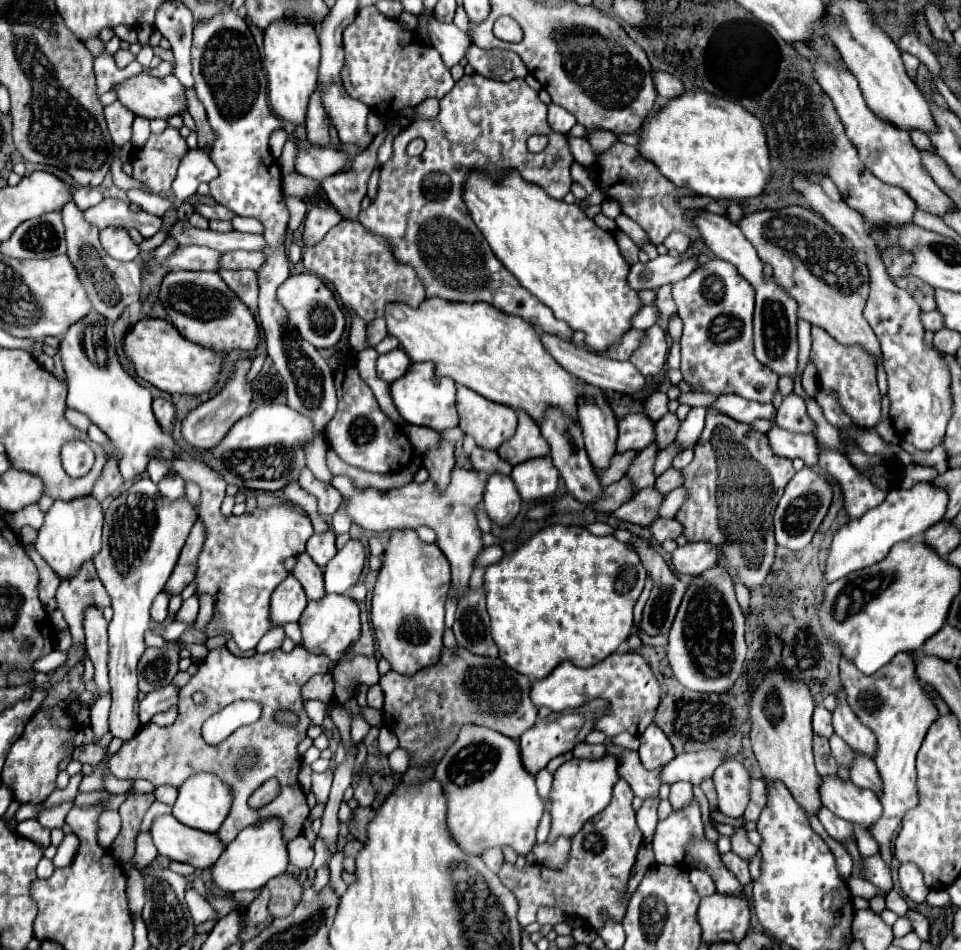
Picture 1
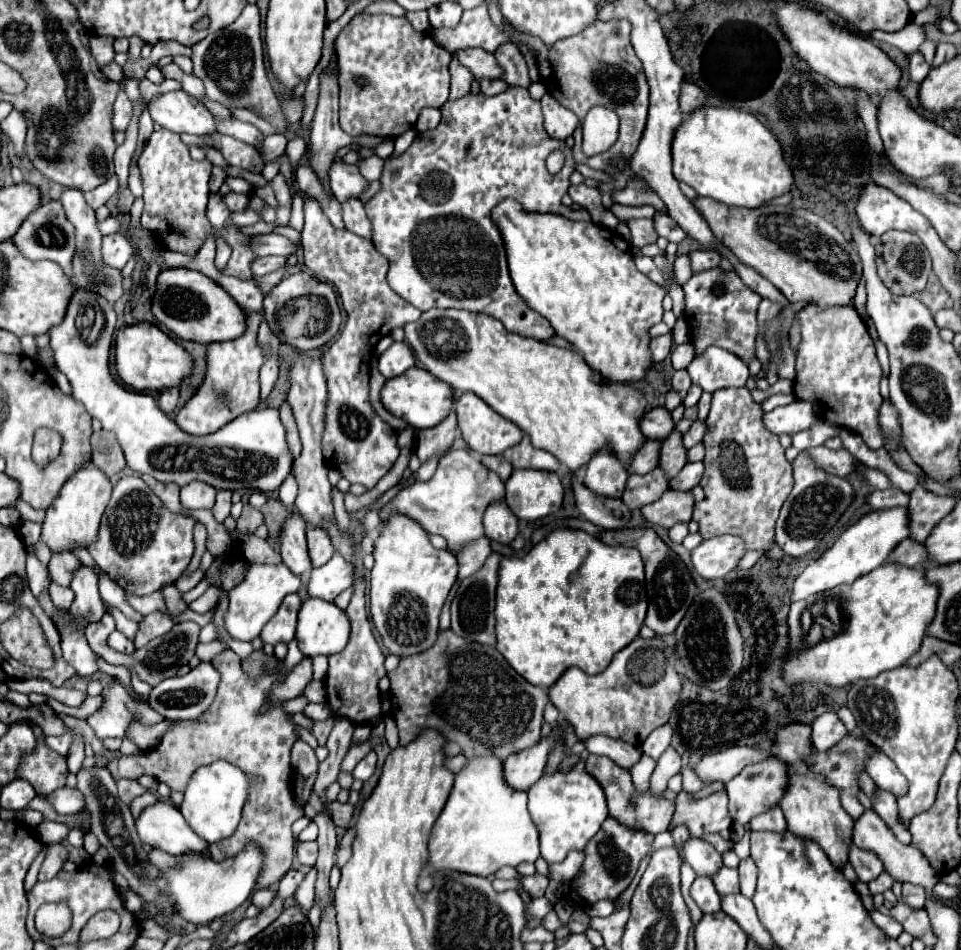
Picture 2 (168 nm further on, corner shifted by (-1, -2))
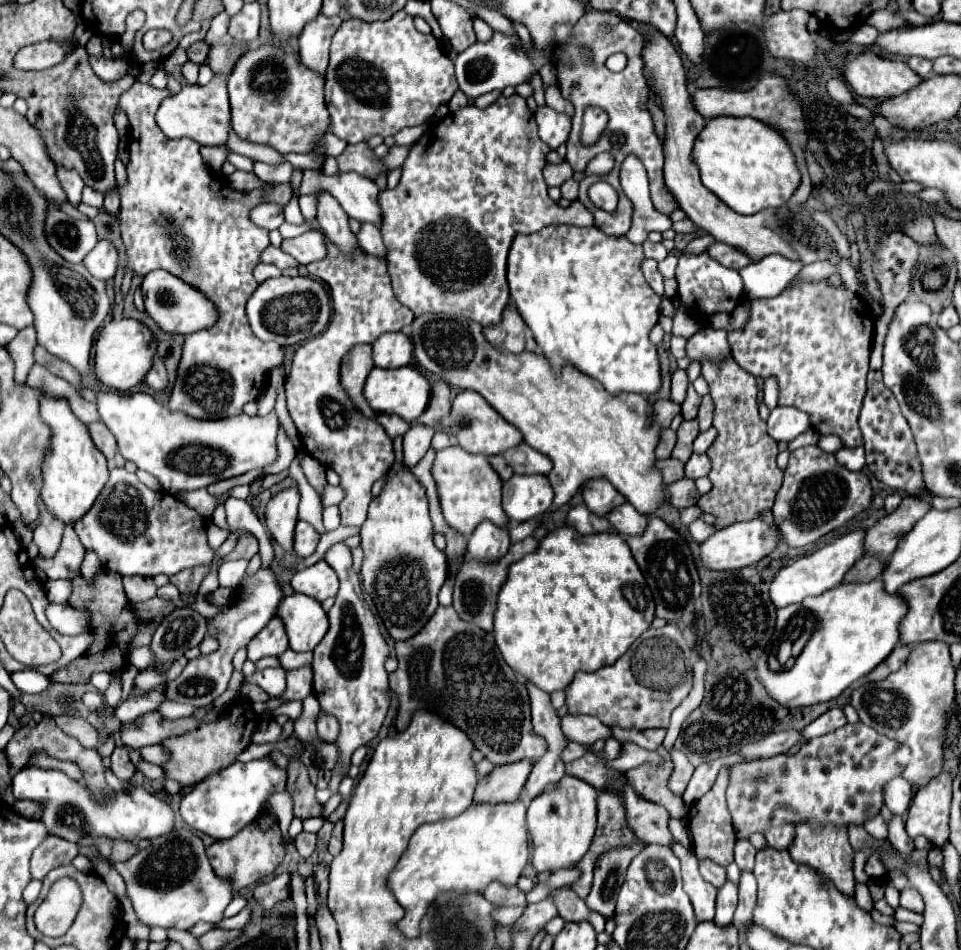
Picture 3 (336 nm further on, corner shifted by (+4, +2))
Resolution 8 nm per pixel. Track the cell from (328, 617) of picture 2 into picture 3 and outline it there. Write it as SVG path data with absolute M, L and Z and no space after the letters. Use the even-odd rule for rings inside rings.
M288 595L280 601L276 617L284 623L292 651L312 651L328 631L322 605L308 595Z

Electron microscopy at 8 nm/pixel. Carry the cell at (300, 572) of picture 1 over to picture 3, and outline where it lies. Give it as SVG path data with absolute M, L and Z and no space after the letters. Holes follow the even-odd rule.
M288 487L276 495L266 505L266 527L270 535L284 547L292 549L294 527L298 521L298 487Z

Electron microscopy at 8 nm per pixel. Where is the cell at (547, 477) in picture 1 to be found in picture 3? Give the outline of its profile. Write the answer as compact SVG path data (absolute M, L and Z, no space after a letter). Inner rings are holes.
M514 475L504 483L502 507L510 521L522 523L552 505L554 493L546 475Z

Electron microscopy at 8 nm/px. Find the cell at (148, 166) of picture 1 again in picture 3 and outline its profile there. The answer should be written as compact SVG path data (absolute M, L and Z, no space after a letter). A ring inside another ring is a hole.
M136 81L122 97L120 107L128 113L130 121L130 141L128 141L128 165L126 165L126 183L118 187L120 193L120 235L126 247L128 263L136 275L140 271L154 271L164 269L184 283L200 289L204 297L208 297L216 309L218 319L212 327L200 329L184 337L182 345L182 359L178 363L178 375L172 385L172 395L168 409L182 411L196 419L224 419L242 413L242 407L250 401L256 401L258 395L264 391L270 369L278 367L284 361L284 349L276 343L260 341L246 319L246 301L256 291L256 279L252 275L254 267L260 263L260 253L270 245L268 229L254 225L248 219L250 209L260 203L276 201L286 205L292 199L290 183L276 183L268 189L256 191L236 191L228 185L226 177L220 177L214 169L210 169L204 159L200 157L200 145L192 139L168 139L164 137L162 129L156 125L154 115L160 107L164 97L172 97L168 89L154 89L148 83Z

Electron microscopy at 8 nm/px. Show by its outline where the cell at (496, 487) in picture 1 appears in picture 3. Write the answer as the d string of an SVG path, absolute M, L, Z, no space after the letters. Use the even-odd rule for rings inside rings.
M482 521L468 539L468 555L480 563L498 561L500 557L506 555L508 547L510 547L508 531L496 527L490 521Z

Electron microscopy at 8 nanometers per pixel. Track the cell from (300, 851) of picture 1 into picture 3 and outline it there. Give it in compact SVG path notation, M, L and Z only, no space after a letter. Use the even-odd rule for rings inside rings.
M302 831L302 833L294 839L294 845L296 845L298 853L300 853L304 859L308 859L308 857L314 853L314 849L316 849L316 841L318 841L318 837L316 837L314 833Z

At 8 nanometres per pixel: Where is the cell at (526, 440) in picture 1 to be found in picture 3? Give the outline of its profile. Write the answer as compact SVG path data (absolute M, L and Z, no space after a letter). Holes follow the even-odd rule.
M520 443L518 447L508 449L502 455L518 475L536 475L536 473L548 475L552 471L552 461L546 455L538 453L536 449L528 447L526 443Z

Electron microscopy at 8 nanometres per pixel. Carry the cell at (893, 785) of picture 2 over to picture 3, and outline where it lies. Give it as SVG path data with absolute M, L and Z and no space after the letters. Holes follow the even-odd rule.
M896 777L886 785L886 807L894 815L904 815L912 801L912 785L904 777Z

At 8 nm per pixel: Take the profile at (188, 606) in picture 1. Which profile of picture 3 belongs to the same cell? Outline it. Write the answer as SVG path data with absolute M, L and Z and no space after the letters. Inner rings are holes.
M226 561L220 565L220 585L224 587L238 587L240 579L244 577L244 571L248 567L248 561Z

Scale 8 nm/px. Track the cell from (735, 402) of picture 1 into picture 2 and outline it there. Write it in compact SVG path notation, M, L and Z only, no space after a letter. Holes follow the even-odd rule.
M793 401L785 407L775 407L773 411L763 413L763 425L775 435L781 435L781 433L791 435L791 433L809 429L815 421L817 417L813 413L813 407L805 401Z

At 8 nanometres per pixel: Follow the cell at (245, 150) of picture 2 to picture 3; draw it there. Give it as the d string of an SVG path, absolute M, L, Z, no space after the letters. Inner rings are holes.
M256 163L254 173L266 183L288 183L292 175L292 165L290 163L278 163L278 165Z

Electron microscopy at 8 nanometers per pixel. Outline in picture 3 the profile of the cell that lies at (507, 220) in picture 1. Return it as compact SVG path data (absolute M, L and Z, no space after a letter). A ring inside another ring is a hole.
M550 225L544 227L540 233L532 233L532 235L518 235L512 243L510 255L508 255L508 285L510 285L510 297L514 299L522 319L526 321L528 329L532 331L536 343L540 345L544 357L548 357L554 373L560 373L564 365L572 365L574 369L578 369L580 373L600 381L604 385L604 389L612 395L618 393L640 393L640 395L652 395L660 389L662 379L660 379L660 361L658 361L658 351L656 345L650 343L648 333L652 331L652 327L658 323L660 317L660 295L656 295L650 285L646 283L644 275L642 275L642 265L644 261L644 253L642 253L642 245L634 245L630 243L626 237L608 237L604 235L600 229L596 227L574 227L574 225Z

